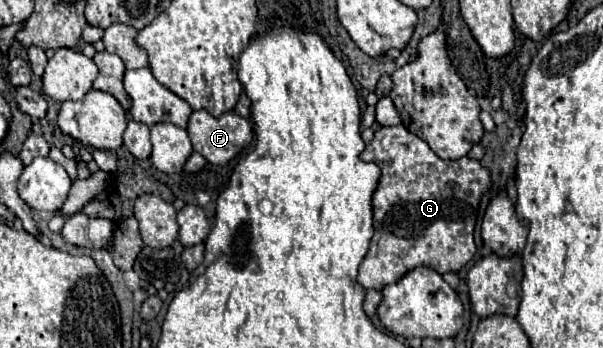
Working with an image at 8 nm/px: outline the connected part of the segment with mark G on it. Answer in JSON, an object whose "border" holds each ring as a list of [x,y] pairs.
{"border":[[[403,124],[387,128],[383,126],[381,130],[377,130],[373,140],[359,154],[359,158],[363,162],[373,162],[381,168],[381,178],[375,188],[375,196],[371,198],[375,236],[371,240],[367,256],[363,258],[363,264],[359,266],[359,278],[357,278],[359,284],[365,288],[381,290],[383,286],[397,282],[405,272],[421,264],[431,266],[439,274],[459,272],[459,268],[465,266],[475,254],[475,242],[473,242],[473,228],[477,220],[475,208],[481,200],[481,194],[491,184],[489,172],[477,160],[471,158],[441,160],[427,146],[427,142],[411,134]]]}

